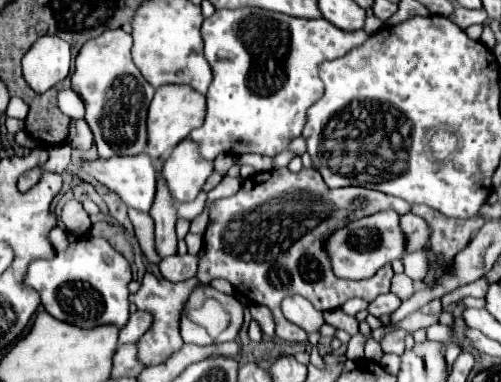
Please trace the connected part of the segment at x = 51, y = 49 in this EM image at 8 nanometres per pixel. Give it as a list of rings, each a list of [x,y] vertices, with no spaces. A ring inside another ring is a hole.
[[[46,35],[22,57],[22,75],[37,94],[58,85],[70,71],[70,45],[60,37]]]

